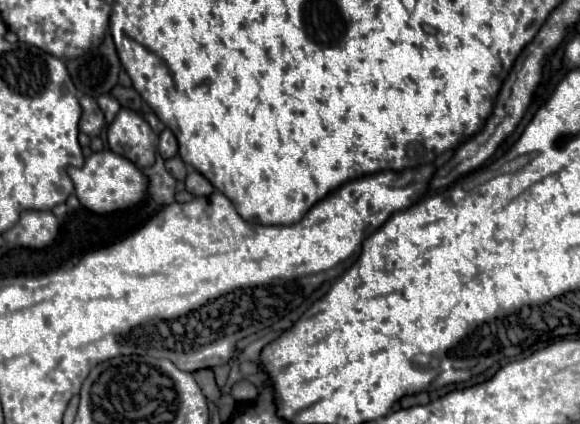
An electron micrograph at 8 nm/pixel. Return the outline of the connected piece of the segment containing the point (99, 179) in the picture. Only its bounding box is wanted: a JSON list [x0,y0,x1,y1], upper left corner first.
[69,149,149,213]

